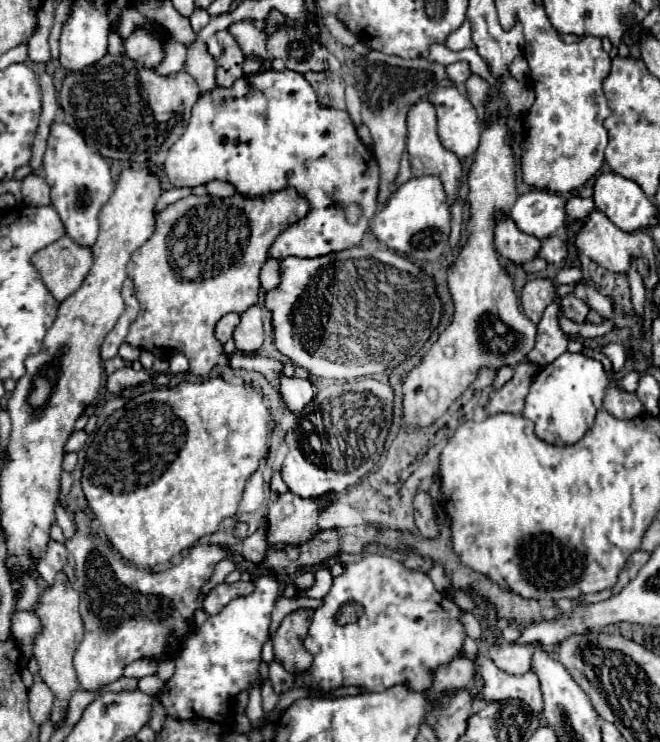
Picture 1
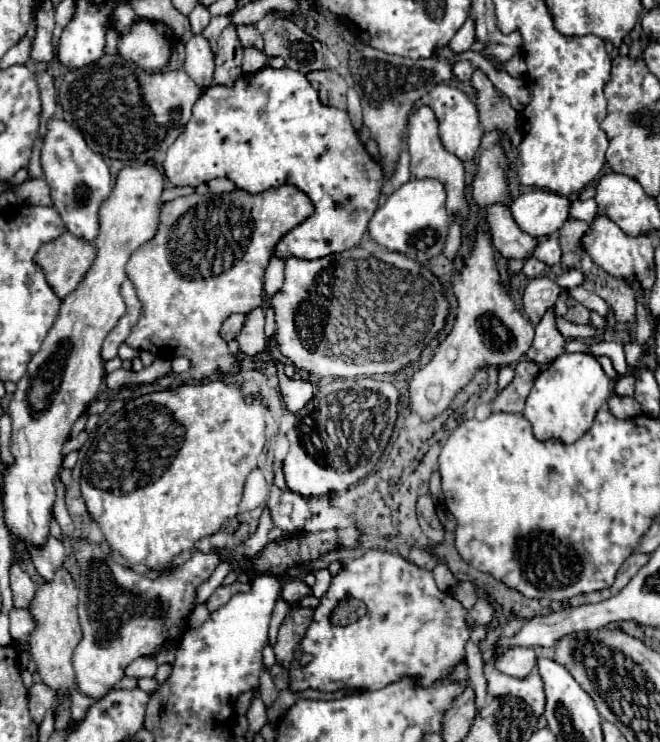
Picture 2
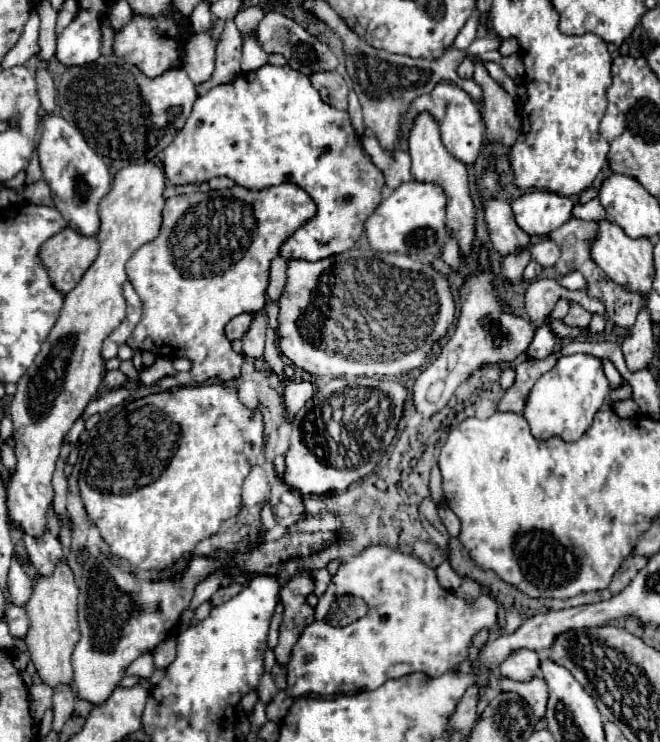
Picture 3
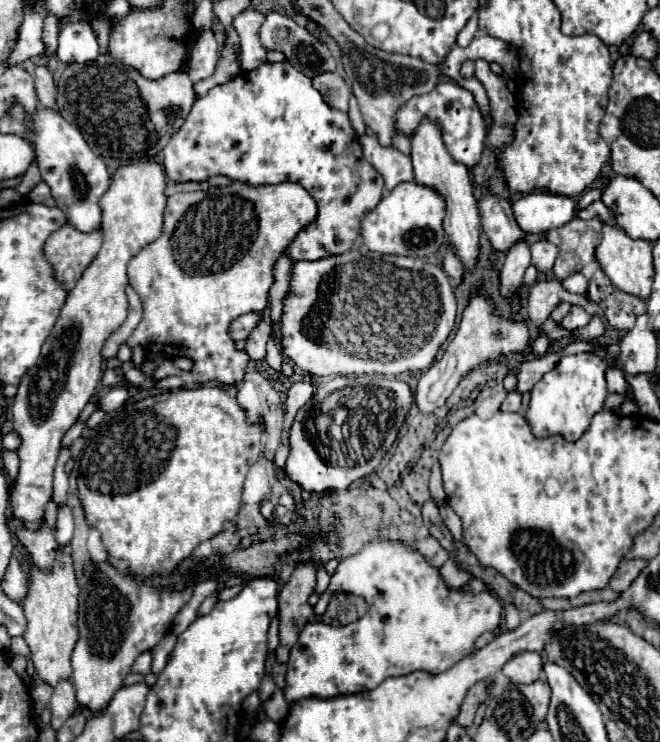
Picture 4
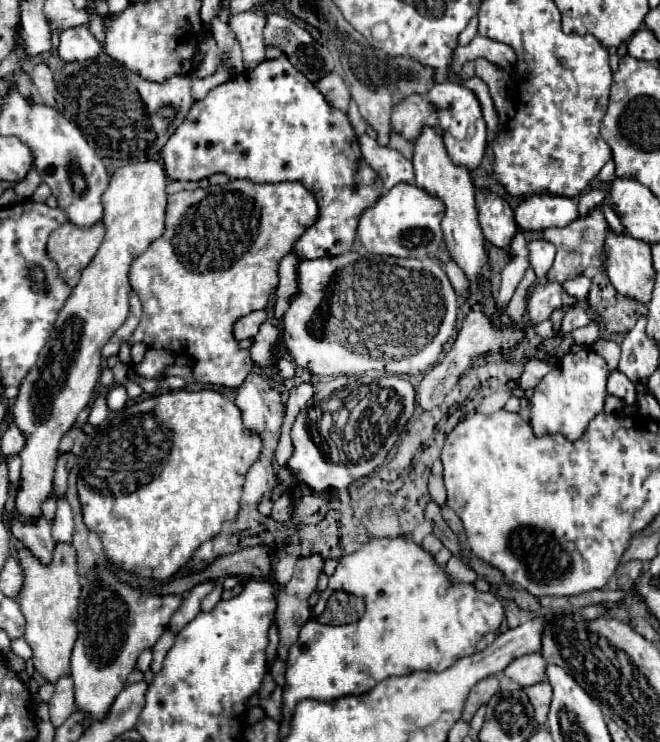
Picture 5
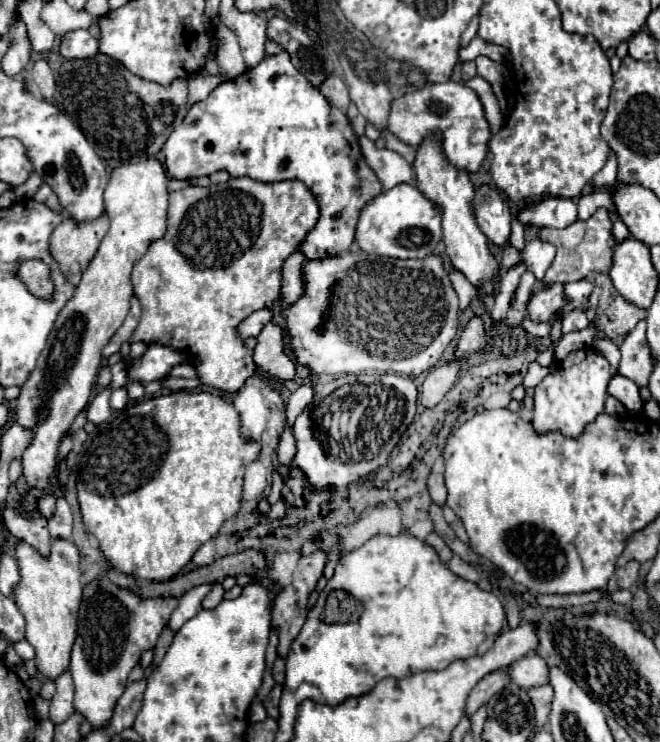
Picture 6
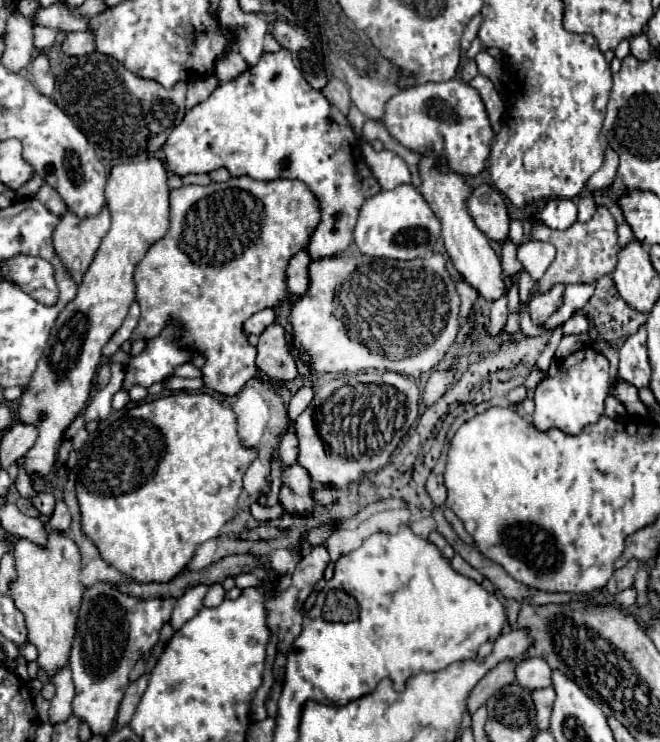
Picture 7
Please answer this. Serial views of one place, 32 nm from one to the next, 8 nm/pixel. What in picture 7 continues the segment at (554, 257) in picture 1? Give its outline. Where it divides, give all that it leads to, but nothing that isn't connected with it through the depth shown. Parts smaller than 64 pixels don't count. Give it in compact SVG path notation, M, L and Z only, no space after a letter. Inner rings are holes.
M530 240L530 242L524 242L522 246L518 246L516 258L534 280L540 280L544 276L544 272L548 270L548 266L552 264L554 254L556 254L556 250L552 244Z

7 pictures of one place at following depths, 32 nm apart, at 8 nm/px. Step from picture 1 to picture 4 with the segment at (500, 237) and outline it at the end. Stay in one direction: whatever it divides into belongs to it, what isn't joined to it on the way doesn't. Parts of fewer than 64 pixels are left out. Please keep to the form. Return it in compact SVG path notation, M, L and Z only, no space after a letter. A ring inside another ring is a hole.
M484 192L478 198L478 210L480 210L482 230L486 232L488 240L492 242L492 246L496 250L508 252L510 246L518 238L524 238L524 232L516 224L514 214L512 214L512 206L508 200L504 200L496 194Z

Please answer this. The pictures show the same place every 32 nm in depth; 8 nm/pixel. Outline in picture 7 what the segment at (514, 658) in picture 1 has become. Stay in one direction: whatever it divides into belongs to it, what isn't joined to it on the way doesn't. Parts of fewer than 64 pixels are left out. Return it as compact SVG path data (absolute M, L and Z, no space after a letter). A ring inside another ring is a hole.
M544 658L522 660L516 668L516 682L528 690L552 686L552 668Z

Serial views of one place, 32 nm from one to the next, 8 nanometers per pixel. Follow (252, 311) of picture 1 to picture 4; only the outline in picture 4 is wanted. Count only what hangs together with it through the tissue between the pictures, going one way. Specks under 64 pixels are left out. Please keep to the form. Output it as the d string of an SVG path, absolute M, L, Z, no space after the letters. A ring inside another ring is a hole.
M262 320L258 324L258 328L248 336L246 340L246 352L252 360L256 362L264 362L266 360L266 344L268 340L272 338L274 330L272 330L272 322L268 320L268 326L266 326L266 320Z

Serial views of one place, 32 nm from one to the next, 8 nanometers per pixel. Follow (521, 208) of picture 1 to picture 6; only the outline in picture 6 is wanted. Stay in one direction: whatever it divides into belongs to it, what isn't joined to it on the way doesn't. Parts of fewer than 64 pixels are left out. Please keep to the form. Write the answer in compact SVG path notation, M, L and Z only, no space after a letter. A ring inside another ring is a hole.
M544 198L524 206L518 220L536 228L566 228L576 222L576 204L570 198Z

